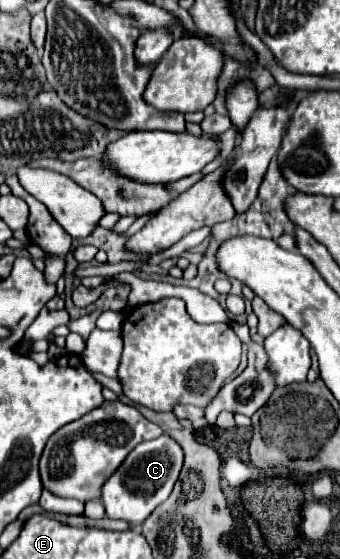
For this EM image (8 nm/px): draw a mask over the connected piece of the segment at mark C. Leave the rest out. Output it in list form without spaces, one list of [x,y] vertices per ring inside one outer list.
[[[161,435],[153,441],[139,443],[123,461],[123,465],[113,473],[101,487],[101,499],[111,519],[125,519],[131,523],[131,529],[139,529],[141,523],[159,507],[171,493],[179,471],[183,465],[181,447],[167,435]]]

